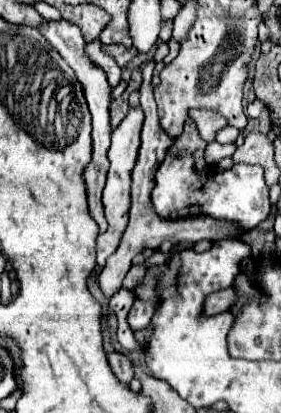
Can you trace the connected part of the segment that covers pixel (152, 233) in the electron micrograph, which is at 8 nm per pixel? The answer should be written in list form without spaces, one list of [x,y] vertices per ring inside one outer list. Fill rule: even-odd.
[[[149,58],[141,64],[143,68],[143,84],[139,88],[141,92],[141,106],[145,112],[145,122],[143,122],[143,130],[141,130],[141,148],[139,148],[139,156],[137,156],[137,164],[131,172],[131,210],[129,210],[129,226],[121,238],[121,244],[117,248],[117,252],[107,260],[101,276],[99,276],[99,286],[103,290],[105,296],[113,296],[119,288],[121,282],[125,278],[125,274],[129,272],[133,258],[137,254],[141,254],[143,250],[151,248],[157,250],[161,242],[169,240],[173,242],[173,246],[179,244],[195,244],[199,240],[211,240],[217,242],[219,238],[239,238],[241,232],[235,228],[235,224],[231,222],[223,222],[223,220],[215,220],[215,218],[207,218],[207,216],[193,216],[193,218],[179,218],[179,220],[165,220],[161,216],[157,216],[157,212],[153,210],[151,204],[151,190],[153,190],[153,178],[155,178],[155,170],[159,168],[159,164],[163,162],[169,146],[175,142],[165,130],[161,130],[159,126],[159,118],[157,118],[157,106],[153,100],[153,70],[155,70],[155,60]]]

